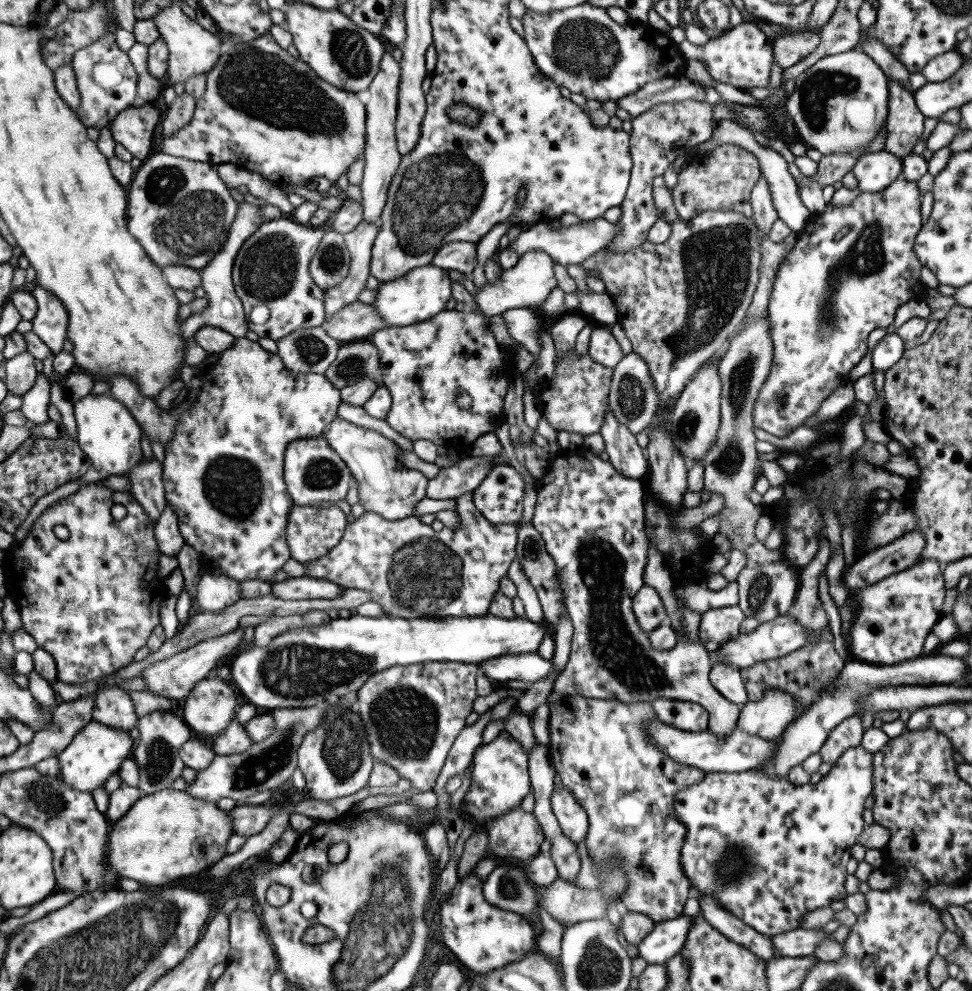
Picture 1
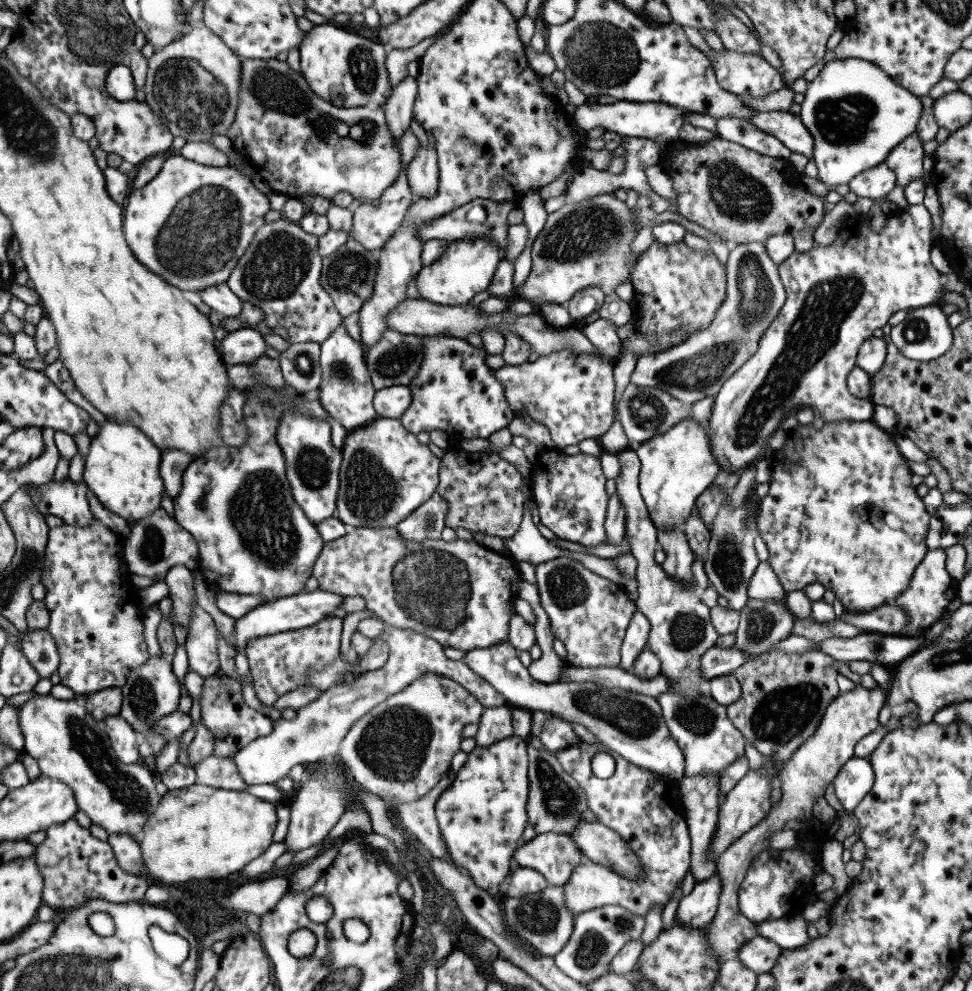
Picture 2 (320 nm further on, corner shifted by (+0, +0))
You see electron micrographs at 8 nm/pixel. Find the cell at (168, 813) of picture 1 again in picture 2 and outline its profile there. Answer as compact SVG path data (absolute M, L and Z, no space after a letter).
M193 783L169 790L158 800L158 807L147 816L141 836L134 838L141 852L147 874L161 882L187 882L191 878L220 878L242 871L245 864L257 859L272 844L276 806L249 794Z

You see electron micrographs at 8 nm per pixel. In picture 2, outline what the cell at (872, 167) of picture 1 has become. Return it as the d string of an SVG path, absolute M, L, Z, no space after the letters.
M884 162L855 175L848 188L861 198L884 199L895 188L894 174Z

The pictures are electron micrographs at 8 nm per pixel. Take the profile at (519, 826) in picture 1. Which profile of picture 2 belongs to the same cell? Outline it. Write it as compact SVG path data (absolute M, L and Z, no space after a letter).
M553 832L535 834L527 843L520 840L512 858L518 867L539 872L547 885L555 887L563 887L571 871L587 859L575 848L569 836Z

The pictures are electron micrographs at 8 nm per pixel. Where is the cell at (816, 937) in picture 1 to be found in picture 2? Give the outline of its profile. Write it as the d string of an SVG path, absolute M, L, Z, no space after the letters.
M761 936L751 938L737 951L737 960L755 974L770 972L783 949Z

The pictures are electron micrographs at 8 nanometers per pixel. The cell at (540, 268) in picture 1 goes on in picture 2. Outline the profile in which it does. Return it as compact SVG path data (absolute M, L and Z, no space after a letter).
M601 193L596 194L595 196L590 196L580 200L578 203L566 204L561 208L558 208L553 212L552 210L548 213L547 218L545 219L545 224L543 228L539 231L539 234L533 239L532 245L529 247L527 252L530 253L530 271L529 274L525 277L525 282L521 285L519 298L521 300L527 300L527 302L550 302L553 304L565 304L576 292L583 290L590 286L598 286L602 292L608 293L613 292L619 284L623 282L630 282L630 274L635 264L637 254L631 253L629 249L629 244L634 239L637 234L636 224L634 223L634 216L632 215L632 210L630 209L629 202L623 202L617 198L612 193Z

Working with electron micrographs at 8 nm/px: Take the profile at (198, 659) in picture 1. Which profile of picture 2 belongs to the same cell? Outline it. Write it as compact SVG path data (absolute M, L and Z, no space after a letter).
M317 588L310 593L301 592L257 606L241 618L235 619L235 647L233 648L237 652L243 652L244 646L250 638L277 634L281 631L291 631L315 624L327 618L331 611L339 607L339 603L343 599L344 596Z

